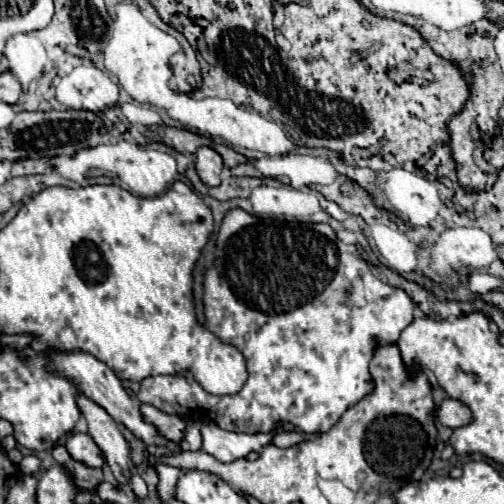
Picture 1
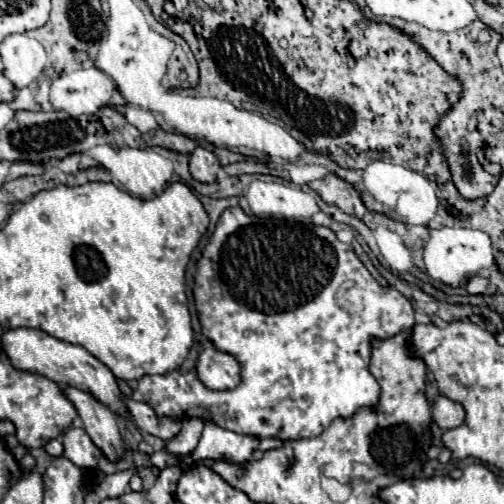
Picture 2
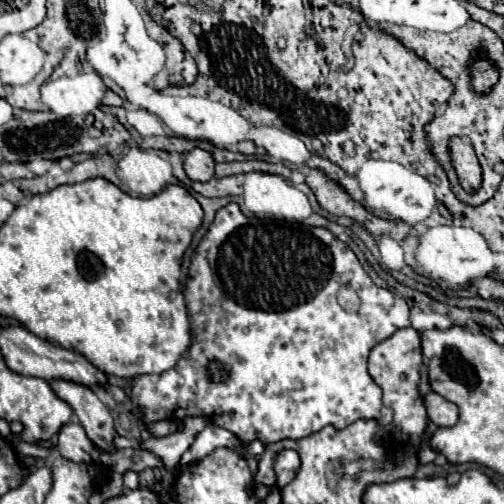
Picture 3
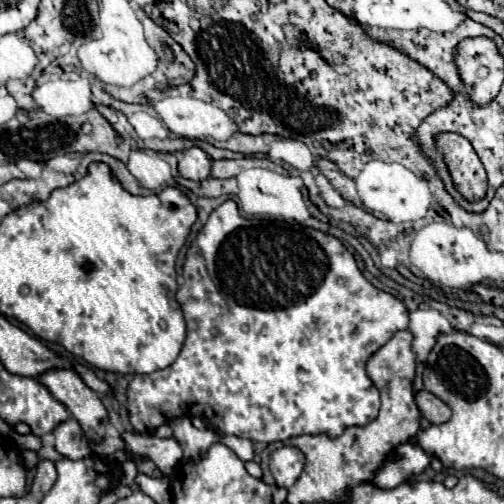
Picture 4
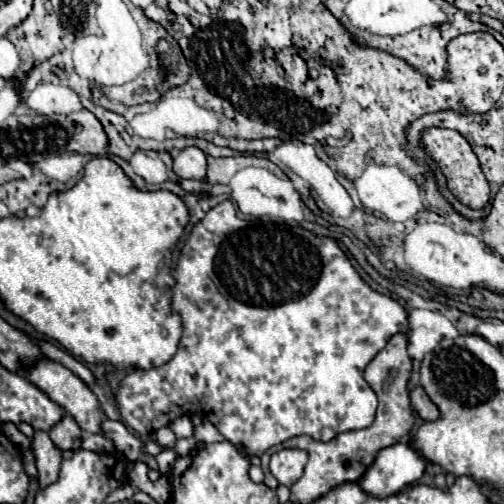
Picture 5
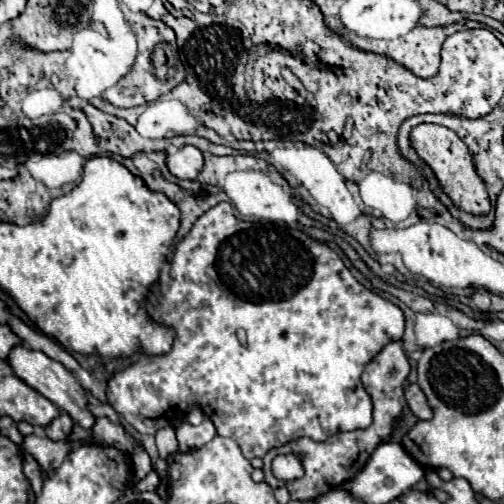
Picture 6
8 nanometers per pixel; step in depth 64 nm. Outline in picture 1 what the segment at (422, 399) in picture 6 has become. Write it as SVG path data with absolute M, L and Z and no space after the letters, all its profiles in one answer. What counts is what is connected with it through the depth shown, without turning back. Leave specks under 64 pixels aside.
M452 398L442 400L440 408L436 410L436 418L440 420L442 426L448 426L448 428L460 428L460 426L466 426L468 422L472 422L472 414L470 414L468 406L464 406L458 400L452 400Z

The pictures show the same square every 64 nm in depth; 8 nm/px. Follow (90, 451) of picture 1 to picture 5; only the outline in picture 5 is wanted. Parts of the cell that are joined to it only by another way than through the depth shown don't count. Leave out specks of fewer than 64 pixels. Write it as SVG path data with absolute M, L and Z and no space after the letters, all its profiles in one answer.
M64 414L58 424L50 428L50 438L60 450L78 450L80 448L80 428L70 414Z

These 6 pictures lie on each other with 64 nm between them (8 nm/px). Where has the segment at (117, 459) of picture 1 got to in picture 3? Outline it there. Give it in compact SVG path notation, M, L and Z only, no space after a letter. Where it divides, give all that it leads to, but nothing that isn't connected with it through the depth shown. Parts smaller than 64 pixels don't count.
M50 380L50 386L56 392L56 396L62 398L74 410L88 438L98 448L114 452L114 420L110 416L110 410L96 396L96 392L84 384L76 384L70 380Z

